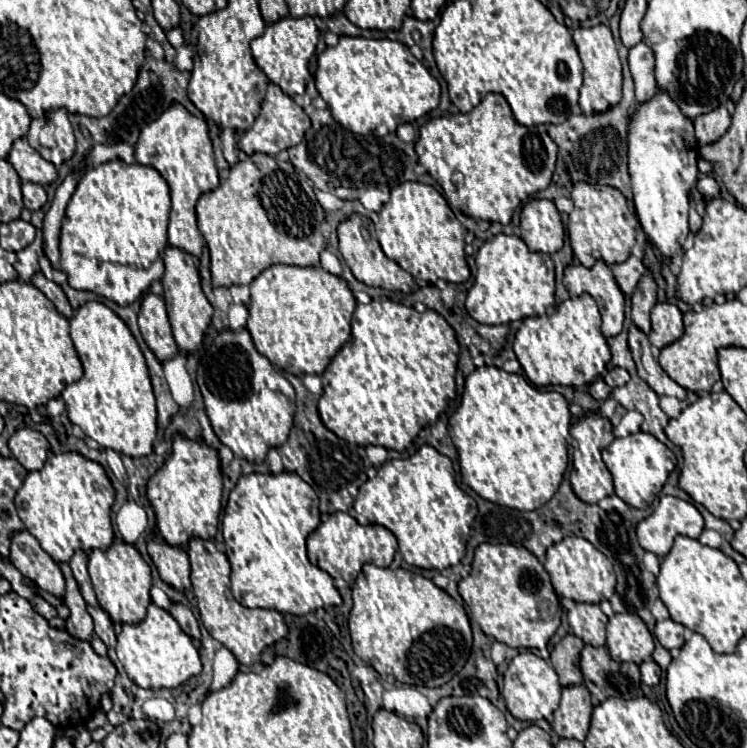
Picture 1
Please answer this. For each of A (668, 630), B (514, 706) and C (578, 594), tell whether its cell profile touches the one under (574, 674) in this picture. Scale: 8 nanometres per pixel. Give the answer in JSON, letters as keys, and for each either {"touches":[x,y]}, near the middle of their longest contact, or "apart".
{"A":"apart","B":{"touches":[556,673]},"C":"apart"}

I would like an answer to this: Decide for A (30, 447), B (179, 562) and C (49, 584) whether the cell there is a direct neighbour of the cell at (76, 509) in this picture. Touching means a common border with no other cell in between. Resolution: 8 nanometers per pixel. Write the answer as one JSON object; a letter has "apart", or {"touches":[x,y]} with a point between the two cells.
{"A":{"touches":[42,467]},"B":"apart","C":{"touches":[42,547]}}

